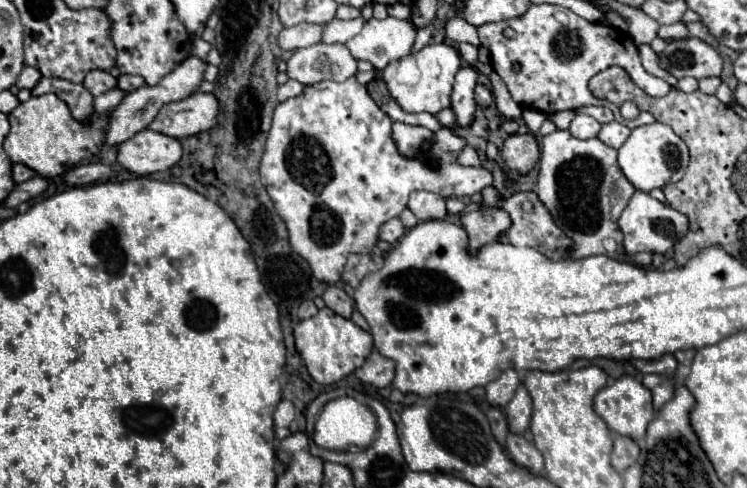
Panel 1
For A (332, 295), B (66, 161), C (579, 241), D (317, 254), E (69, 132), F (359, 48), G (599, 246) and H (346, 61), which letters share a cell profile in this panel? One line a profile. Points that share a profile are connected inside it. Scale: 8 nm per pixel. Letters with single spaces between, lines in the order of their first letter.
A
B E
C G
D
F
H

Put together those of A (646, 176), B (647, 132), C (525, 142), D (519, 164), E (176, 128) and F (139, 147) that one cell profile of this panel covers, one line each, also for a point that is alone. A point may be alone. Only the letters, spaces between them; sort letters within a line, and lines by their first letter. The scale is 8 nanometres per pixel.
A B
C D
E
F

